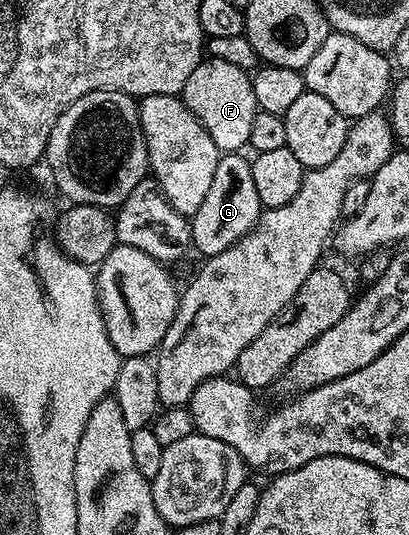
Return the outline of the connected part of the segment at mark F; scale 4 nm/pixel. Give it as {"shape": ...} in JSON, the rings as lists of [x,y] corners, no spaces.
{"shape":[[[212,57],[204,58],[189,73],[181,92],[183,104],[197,117],[200,125],[207,130],[209,137],[219,146],[220,152],[239,153],[249,144],[249,132],[253,126],[253,117],[260,111],[253,97],[251,75],[241,68]]]}

